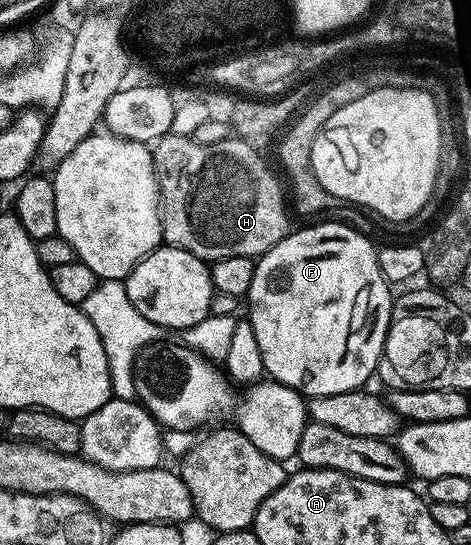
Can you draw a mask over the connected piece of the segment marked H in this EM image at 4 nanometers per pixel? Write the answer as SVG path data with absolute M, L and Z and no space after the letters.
M169 132L155 141L151 158L159 184L159 218L163 224L163 241L210 263L217 259L229 259L229 255L258 259L287 236L289 205L285 200L284 186L281 181L279 186L274 171L263 162L259 153L262 152L256 146L234 135L228 135L221 143L197 143L190 136Z

